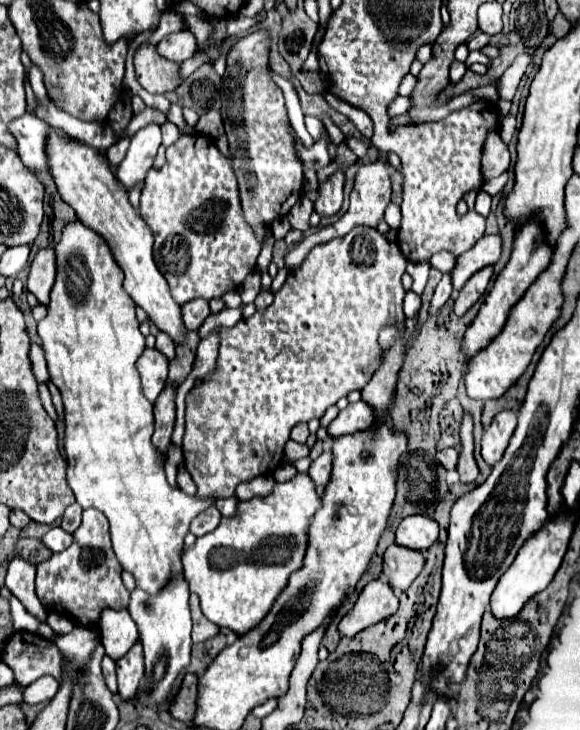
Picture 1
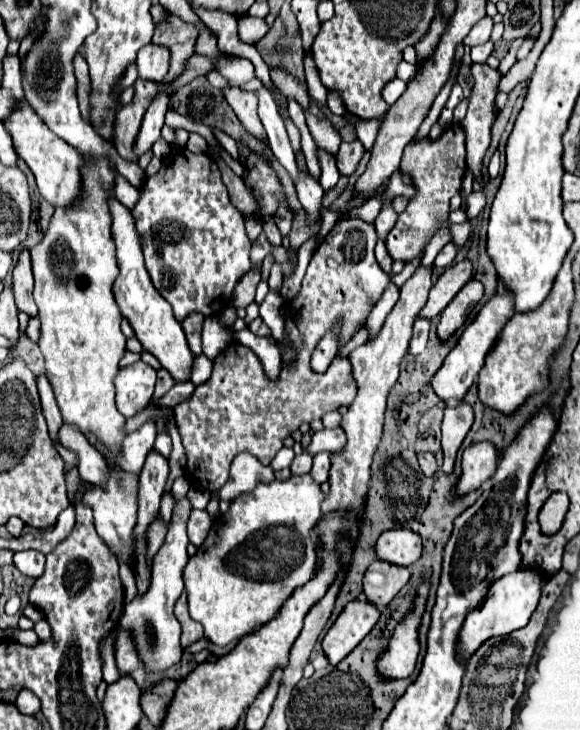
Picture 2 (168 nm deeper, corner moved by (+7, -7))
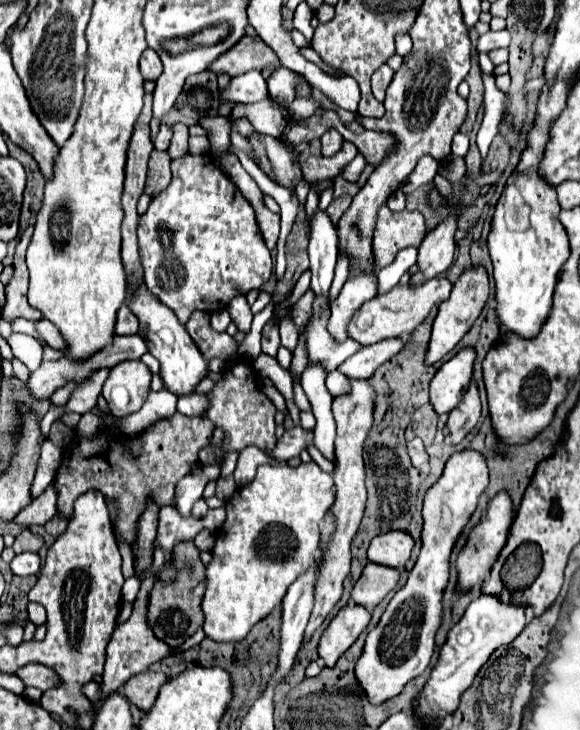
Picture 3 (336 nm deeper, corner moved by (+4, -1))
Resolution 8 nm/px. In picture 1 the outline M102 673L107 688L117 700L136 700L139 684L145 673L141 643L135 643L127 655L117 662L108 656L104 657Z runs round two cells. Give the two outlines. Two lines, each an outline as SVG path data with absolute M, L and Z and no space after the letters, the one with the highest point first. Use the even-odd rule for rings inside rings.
M138 642L131 647L127 655L116 662L117 700L125 702L136 700L144 673L143 649L141 643Z
M106 656L102 660L102 673L107 688L115 697L118 696L118 683L116 679L116 661Z

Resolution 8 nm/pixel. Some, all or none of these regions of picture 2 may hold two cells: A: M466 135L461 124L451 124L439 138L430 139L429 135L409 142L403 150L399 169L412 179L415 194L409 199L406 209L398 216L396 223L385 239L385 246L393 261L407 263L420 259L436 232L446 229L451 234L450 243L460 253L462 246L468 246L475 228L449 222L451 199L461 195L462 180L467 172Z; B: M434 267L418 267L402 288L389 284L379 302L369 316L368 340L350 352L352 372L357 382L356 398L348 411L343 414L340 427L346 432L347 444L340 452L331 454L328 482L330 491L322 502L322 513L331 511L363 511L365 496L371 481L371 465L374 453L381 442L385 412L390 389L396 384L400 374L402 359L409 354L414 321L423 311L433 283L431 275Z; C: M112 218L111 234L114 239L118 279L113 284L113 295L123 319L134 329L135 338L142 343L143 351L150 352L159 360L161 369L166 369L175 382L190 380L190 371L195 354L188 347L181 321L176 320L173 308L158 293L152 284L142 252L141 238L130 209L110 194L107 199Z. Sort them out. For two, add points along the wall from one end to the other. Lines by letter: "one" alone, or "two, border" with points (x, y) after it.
A: one
B: two, border (399, 289), (398, 298), (385, 316), (383, 324), (368, 339)
C: one

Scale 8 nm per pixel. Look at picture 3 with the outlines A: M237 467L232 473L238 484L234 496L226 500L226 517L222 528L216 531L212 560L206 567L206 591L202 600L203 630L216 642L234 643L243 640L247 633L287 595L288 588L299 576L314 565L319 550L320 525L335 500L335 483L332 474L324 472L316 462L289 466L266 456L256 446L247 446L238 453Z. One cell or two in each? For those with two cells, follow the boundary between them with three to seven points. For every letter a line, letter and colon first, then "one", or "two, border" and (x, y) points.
A: two, border (278, 462), (261, 463), (256, 468), (254, 476), (238, 487)

